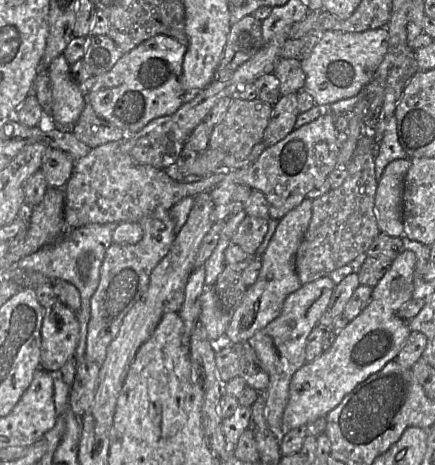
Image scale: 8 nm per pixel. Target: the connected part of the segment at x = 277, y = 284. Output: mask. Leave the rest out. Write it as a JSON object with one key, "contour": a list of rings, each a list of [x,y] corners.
{"contour":[[[305,198],[280,221],[261,256],[262,267],[256,282],[249,286],[226,330],[222,342],[240,344],[249,341],[259,330],[276,319],[282,311],[285,299],[303,285],[296,273],[296,253],[312,218],[312,200]]]}

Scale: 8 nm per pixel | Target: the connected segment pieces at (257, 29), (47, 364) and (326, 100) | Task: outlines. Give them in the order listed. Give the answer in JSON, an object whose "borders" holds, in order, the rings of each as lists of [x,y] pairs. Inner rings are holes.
{"borders":[[[[252,15],[245,16],[230,27],[227,42],[217,69],[235,71],[264,45],[262,22]]],[[[60,300],[44,308],[41,328],[40,366],[46,371],[60,370],[75,356],[80,325],[77,316]]],[[[385,27],[364,32],[325,31],[309,57],[301,59],[306,76],[304,89],[320,107],[358,95],[374,77],[387,52],[388,42]]]]}

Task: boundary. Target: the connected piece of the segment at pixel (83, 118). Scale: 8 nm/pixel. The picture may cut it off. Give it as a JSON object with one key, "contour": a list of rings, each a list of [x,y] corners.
{"contour":[[[88,100],[78,121],[73,126],[73,133],[91,149],[119,141],[127,136],[122,129],[99,117]]]}

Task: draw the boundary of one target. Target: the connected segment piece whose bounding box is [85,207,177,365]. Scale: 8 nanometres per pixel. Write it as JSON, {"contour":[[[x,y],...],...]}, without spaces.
{"contour":[[[157,207],[138,223],[143,229],[143,237],[137,244],[112,243],[107,249],[100,268],[99,285],[91,297],[85,357],[98,365],[102,365],[124,317],[147,290],[153,269],[167,255],[177,236],[169,210],[163,207]]]}

